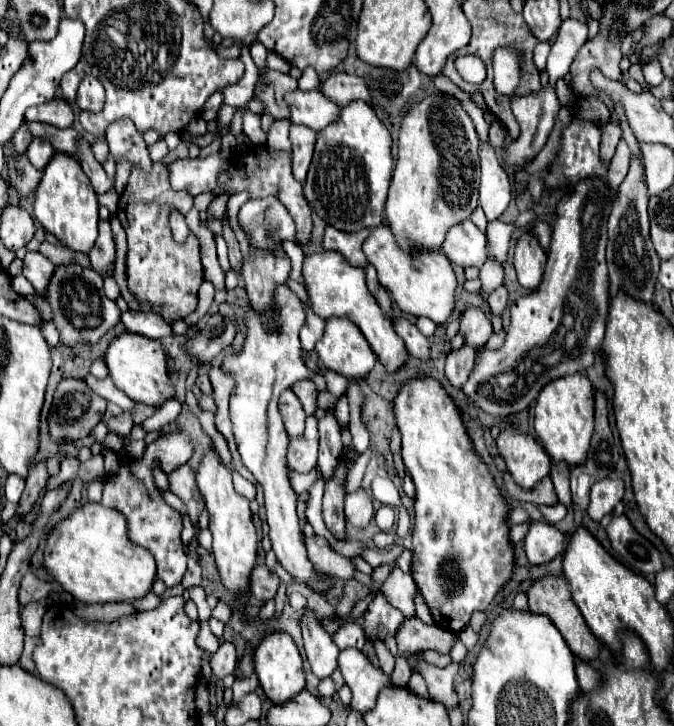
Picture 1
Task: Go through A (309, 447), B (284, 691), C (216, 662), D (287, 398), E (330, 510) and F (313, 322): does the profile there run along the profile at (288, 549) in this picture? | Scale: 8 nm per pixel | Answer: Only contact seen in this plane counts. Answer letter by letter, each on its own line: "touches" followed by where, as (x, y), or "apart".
A: touches (286, 455)
B: apart
C: apart
D: touches (280, 413)
E: apart
F: touches (301, 328)

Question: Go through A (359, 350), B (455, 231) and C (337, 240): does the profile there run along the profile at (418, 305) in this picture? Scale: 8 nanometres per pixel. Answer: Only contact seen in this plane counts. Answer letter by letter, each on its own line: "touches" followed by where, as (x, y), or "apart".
A: apart
B: touches (447, 258)
C: touches (362, 246)

